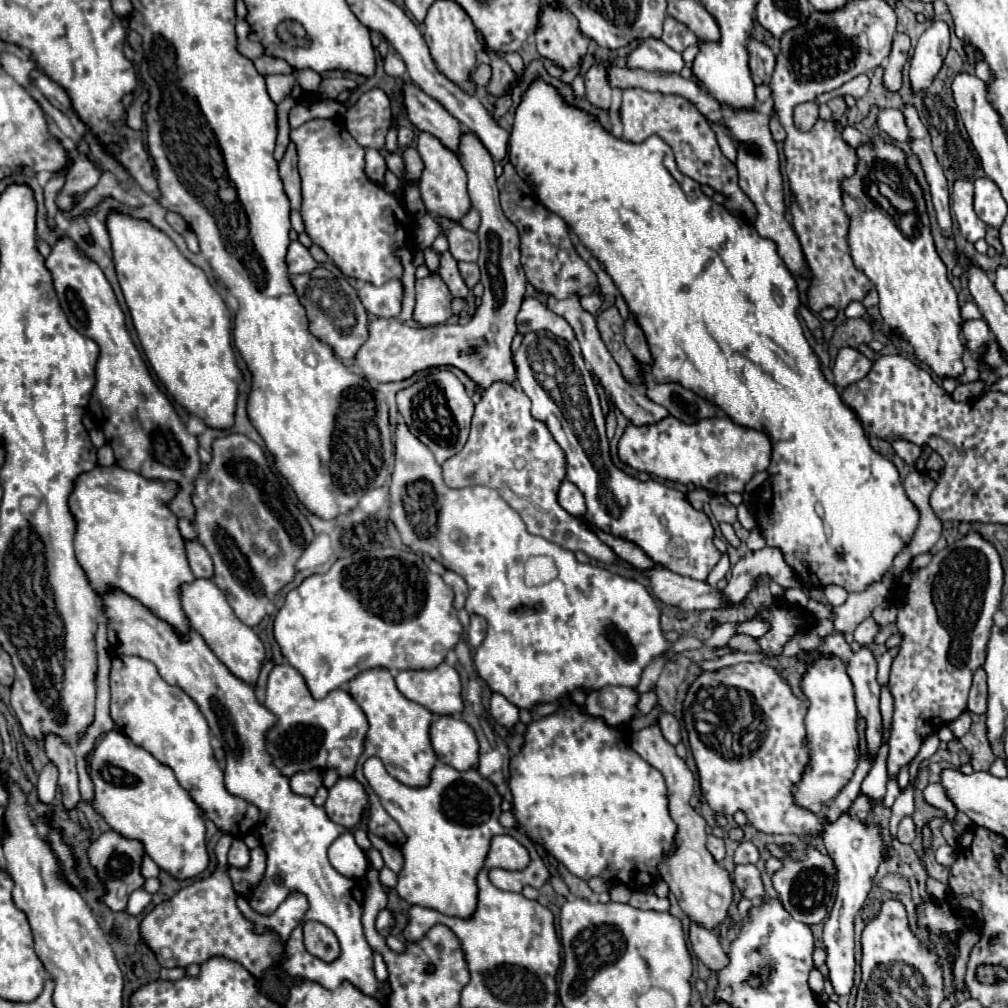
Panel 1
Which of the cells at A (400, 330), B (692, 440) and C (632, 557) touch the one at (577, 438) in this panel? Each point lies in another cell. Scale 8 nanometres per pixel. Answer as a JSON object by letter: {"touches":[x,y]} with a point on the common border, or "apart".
{"A":{"touches":[514,368]},"B":{"touches":[660,480]},"C":{"touches":[628,541]}}

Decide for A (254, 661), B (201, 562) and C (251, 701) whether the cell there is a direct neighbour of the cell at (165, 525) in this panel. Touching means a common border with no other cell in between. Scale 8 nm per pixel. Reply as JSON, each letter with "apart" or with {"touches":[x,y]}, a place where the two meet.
{"A":{"touches":[181,603]},"B":{"touches":[187,562]},"C":{"touches":[151,612]}}

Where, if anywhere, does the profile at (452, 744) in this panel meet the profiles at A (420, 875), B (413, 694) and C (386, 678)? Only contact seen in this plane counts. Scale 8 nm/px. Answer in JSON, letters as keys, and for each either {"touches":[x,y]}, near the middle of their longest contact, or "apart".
{"A":{"touches":[454,767]},"B":{"touches":[448,715]},"C":{"touches":[431,741]}}

